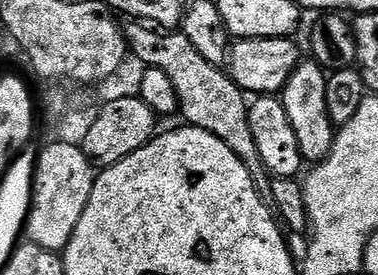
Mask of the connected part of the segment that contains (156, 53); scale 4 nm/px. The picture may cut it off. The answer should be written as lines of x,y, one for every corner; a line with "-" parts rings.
132,20
123,27
124,40
128,43
131,57
145,62
145,67
160,70
168,78
168,85
180,101
179,113
184,114
183,121
189,126
197,126
222,140
242,164
250,172
256,185
258,196
266,204
268,211
276,213
277,204
274,199
273,177
266,164
262,164
262,156
258,156
258,144
254,144
254,136
250,136
250,120
248,119
249,99
245,91
236,85
236,81
221,67
210,64
194,44
182,32
161,32
140,20

